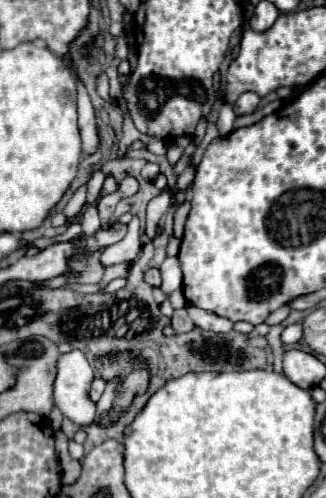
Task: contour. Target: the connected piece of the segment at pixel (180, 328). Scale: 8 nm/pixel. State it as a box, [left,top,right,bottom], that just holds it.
[171,309,191,333]

